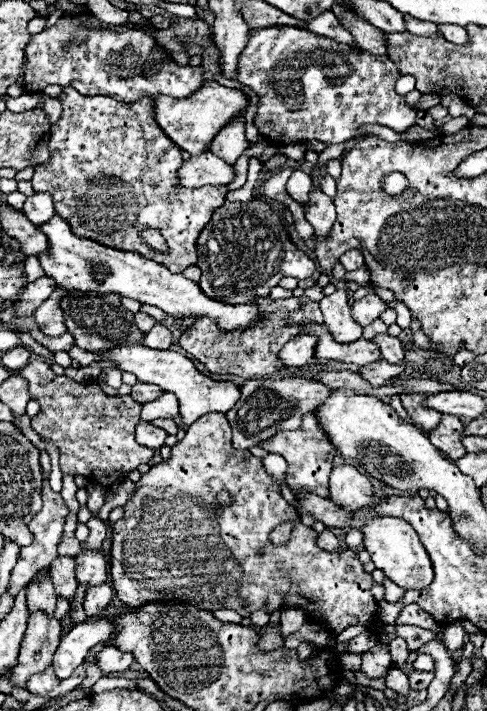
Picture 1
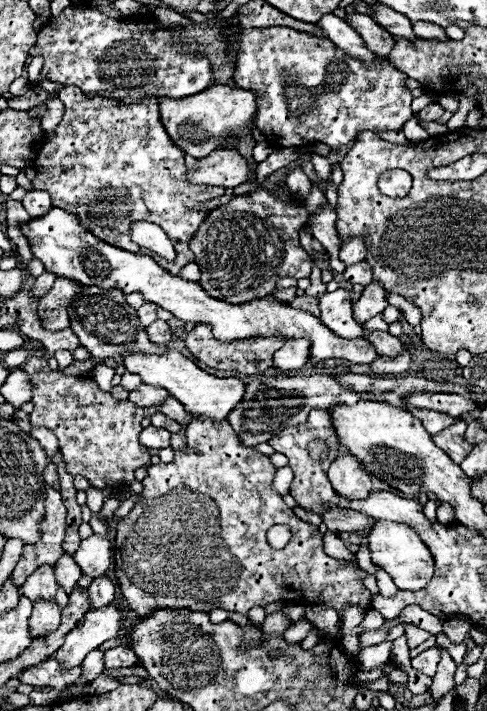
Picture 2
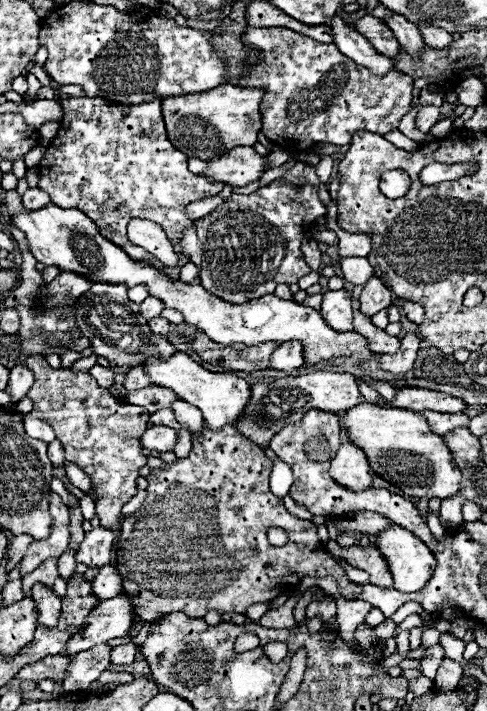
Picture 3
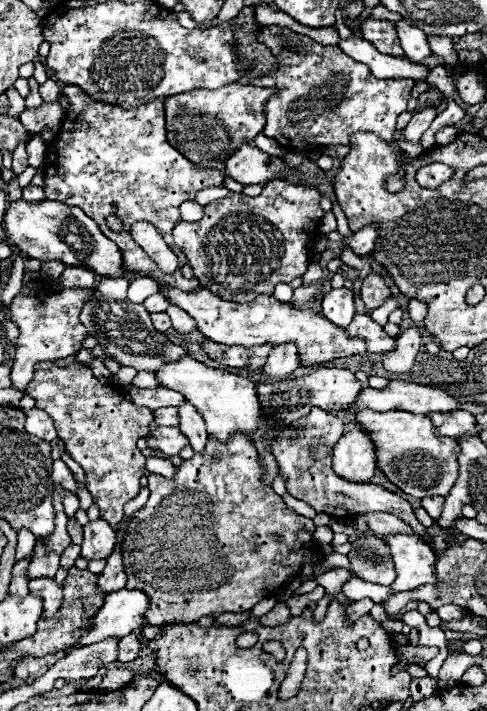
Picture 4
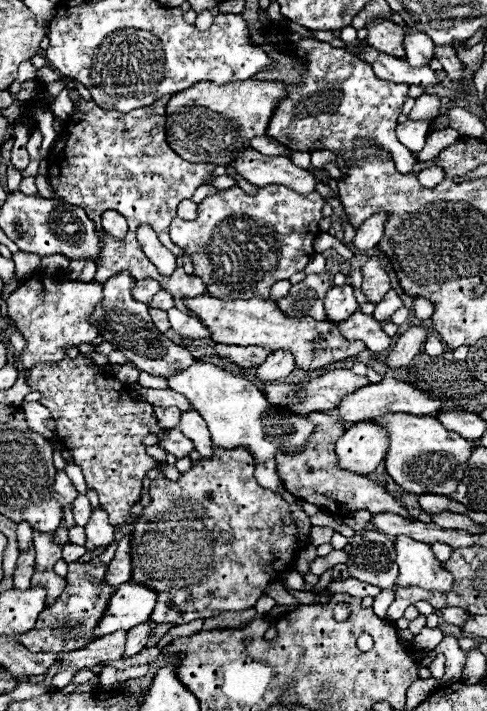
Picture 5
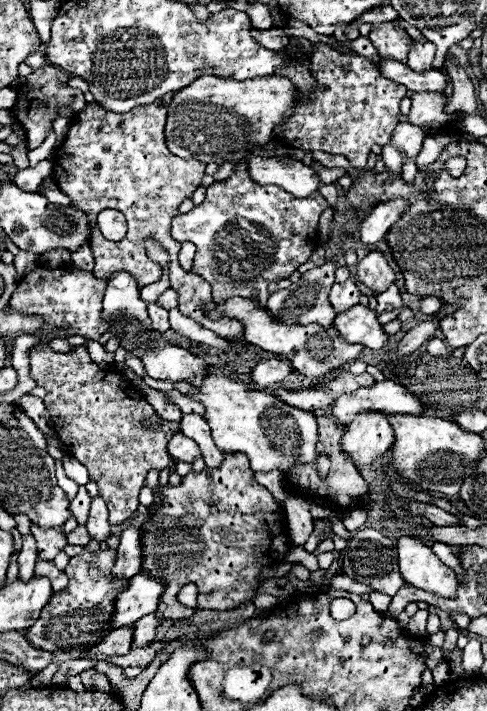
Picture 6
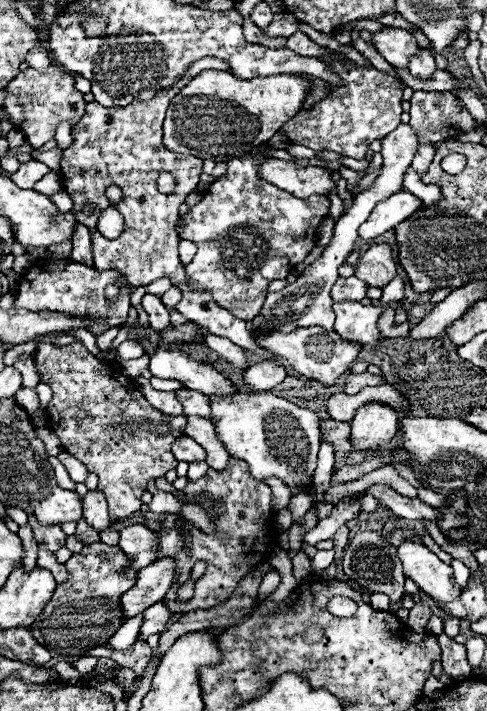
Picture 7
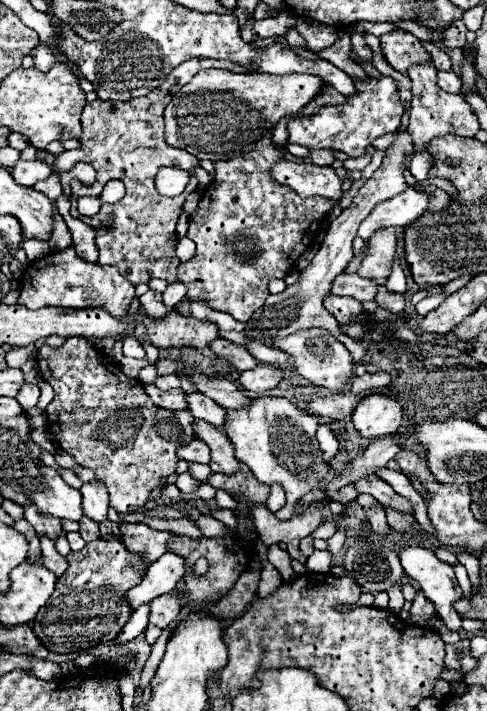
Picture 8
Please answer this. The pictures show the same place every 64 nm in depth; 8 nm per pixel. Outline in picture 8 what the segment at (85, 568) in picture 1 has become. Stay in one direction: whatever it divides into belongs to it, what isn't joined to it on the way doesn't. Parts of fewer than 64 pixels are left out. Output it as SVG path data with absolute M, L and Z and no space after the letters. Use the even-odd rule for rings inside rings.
M96 480L92 484L84 484L80 492L82 492L84 516L102 524L106 520L106 512L108 512L108 492L106 492L106 488Z

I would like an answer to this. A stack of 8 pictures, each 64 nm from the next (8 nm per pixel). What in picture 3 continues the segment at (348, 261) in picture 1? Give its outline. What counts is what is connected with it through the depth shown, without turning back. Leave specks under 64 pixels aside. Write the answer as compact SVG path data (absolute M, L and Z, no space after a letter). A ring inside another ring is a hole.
M328 208L330 222L328 226L340 236L340 258L366 258L370 252L370 236L368 234L350 234L338 228L336 224L336 208Z

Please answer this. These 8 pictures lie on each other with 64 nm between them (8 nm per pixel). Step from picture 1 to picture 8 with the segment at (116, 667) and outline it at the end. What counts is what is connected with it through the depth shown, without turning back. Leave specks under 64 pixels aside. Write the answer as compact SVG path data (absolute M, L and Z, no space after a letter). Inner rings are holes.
M178 592L176 596L164 594L164 596L158 596L154 602L150 602L148 626L166 628L170 622L174 622L180 614L180 598L182 598L182 594Z

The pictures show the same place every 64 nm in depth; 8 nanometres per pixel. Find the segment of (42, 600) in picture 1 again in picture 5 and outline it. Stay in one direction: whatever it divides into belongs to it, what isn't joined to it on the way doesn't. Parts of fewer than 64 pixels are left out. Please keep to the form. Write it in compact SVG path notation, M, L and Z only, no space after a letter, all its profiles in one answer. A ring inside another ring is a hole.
M34 532L34 548L36 548L34 568L40 572L54 570L54 564L62 558L62 548L52 542L52 534Z

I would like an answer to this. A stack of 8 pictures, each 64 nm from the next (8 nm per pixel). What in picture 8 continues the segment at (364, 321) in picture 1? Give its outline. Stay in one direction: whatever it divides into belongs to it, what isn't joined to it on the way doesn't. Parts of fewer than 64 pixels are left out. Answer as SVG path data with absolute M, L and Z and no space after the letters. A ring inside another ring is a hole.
M382 228L380 232L374 232L368 240L368 252L360 264L358 274L374 280L378 286L384 286L390 272L392 272L392 260L396 254L396 228Z

